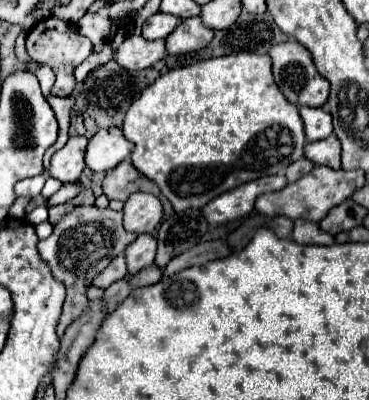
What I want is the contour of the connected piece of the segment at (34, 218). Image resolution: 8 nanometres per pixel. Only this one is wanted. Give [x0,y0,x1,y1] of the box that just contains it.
[26,206,48,226]

